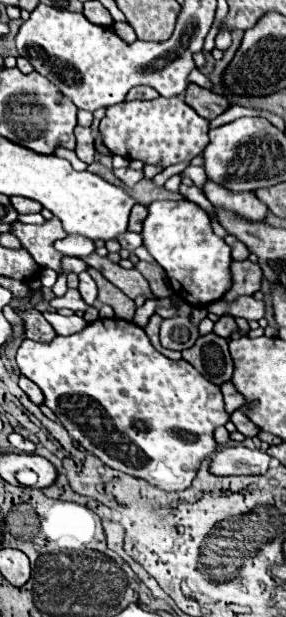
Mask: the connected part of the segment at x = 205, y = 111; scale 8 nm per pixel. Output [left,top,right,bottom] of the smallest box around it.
[183,84,229,120]

